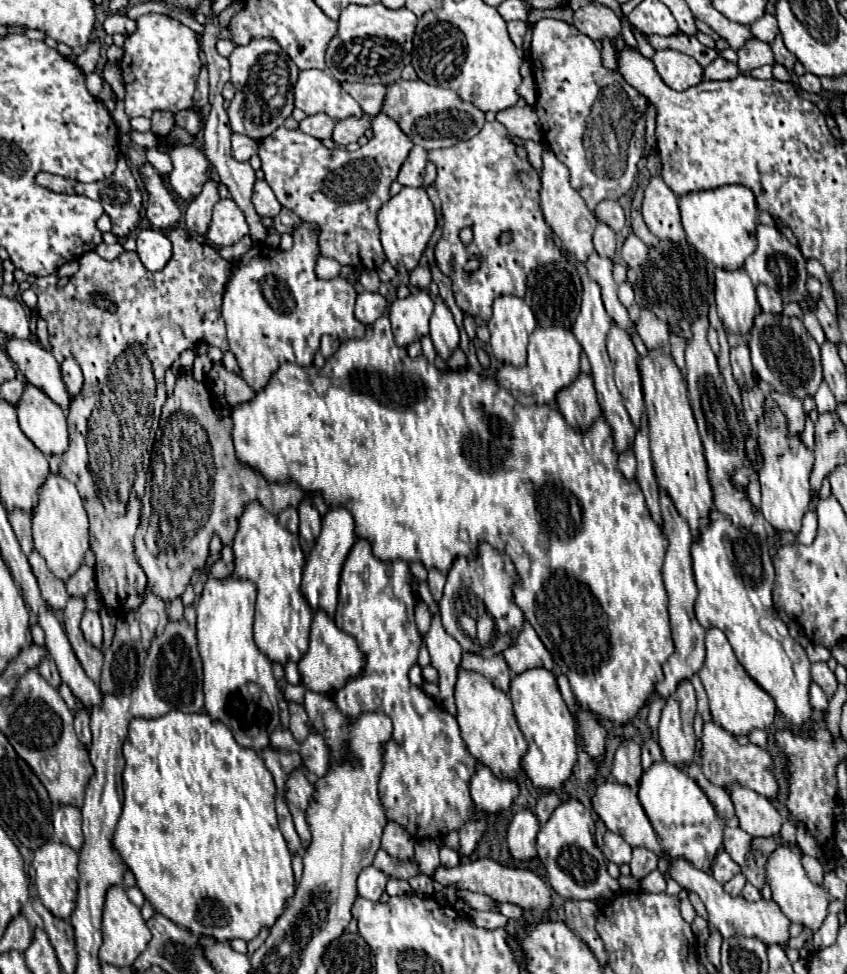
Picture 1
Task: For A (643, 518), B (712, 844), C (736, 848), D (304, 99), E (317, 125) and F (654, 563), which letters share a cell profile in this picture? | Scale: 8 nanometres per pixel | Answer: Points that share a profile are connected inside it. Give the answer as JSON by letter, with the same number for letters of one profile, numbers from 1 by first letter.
{"A":1,"B":2,"C":3,"D":4,"E":5,"F":1}

